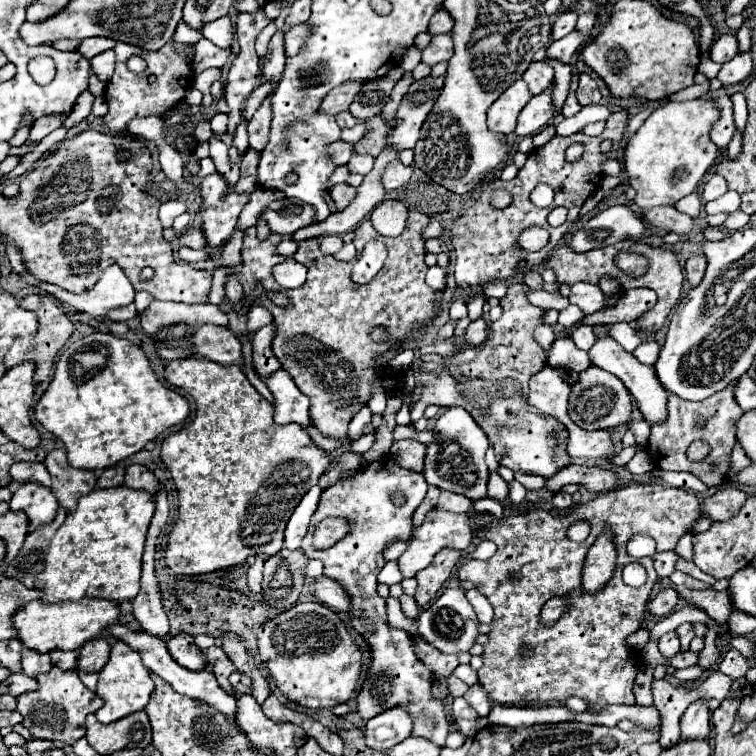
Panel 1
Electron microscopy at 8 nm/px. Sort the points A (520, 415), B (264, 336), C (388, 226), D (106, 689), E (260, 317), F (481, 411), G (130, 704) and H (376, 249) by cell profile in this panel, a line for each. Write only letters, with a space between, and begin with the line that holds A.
A F
B
C
D G
E
H

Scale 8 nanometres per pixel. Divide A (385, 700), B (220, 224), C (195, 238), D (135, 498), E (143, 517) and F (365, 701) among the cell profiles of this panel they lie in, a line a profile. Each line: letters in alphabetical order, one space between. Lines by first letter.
A F
B
C
D E

